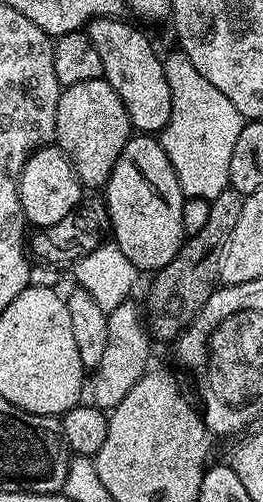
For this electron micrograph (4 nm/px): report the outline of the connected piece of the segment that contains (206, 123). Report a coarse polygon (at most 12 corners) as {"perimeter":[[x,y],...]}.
{"perimeter":[[181,51],[160,134],[186,197],[229,186],[246,119]]}

